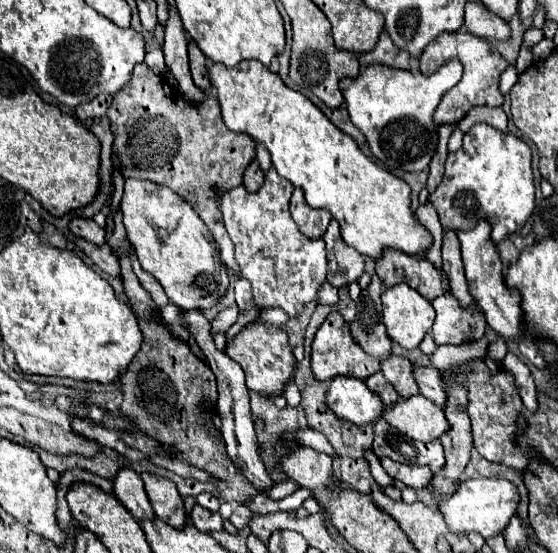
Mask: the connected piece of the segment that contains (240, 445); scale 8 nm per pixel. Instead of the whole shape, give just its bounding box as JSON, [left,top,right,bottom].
[180,312,272,493]

